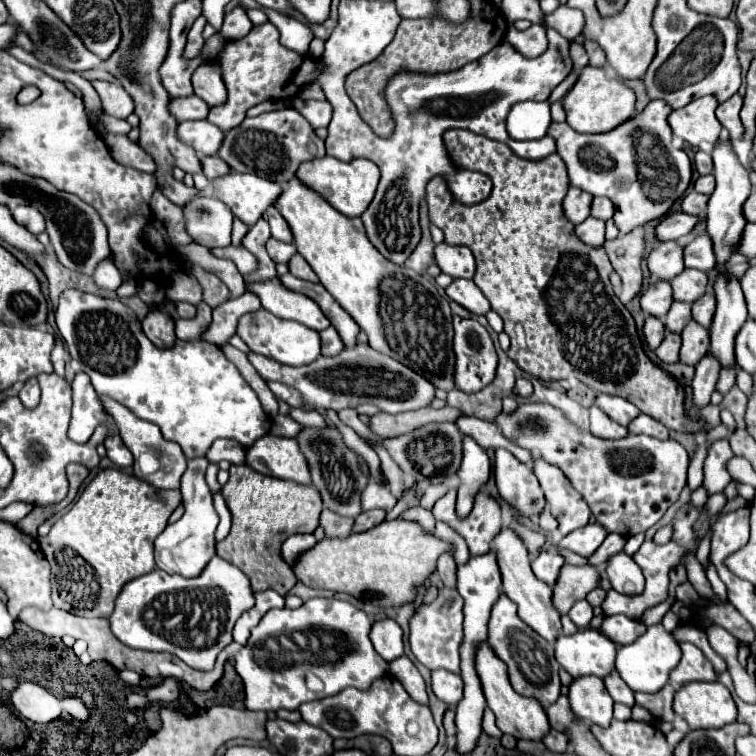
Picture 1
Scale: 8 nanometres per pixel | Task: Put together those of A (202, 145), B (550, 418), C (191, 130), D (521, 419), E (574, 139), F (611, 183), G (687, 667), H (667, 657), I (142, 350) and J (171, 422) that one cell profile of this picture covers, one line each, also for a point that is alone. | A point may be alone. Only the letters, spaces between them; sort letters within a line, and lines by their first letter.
A C
B D
E F
G
H
I J

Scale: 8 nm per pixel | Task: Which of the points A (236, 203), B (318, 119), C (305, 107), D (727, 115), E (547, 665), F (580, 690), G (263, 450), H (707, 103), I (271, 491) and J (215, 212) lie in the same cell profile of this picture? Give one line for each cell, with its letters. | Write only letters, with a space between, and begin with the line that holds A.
A
B C
D
E
F
G
H
I
J

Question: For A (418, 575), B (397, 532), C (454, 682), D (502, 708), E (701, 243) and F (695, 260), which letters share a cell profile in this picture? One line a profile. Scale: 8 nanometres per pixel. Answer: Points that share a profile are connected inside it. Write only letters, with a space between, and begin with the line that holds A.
A B
C
D
E F

